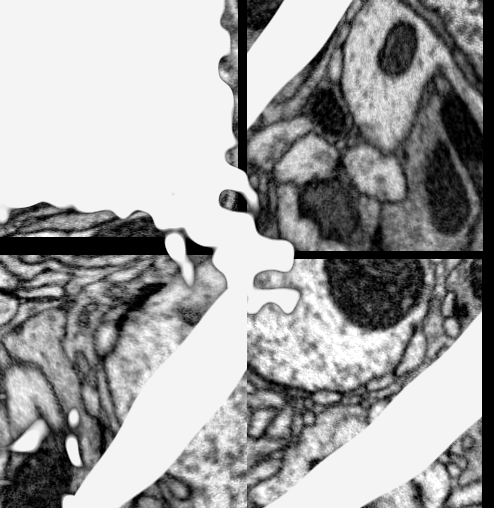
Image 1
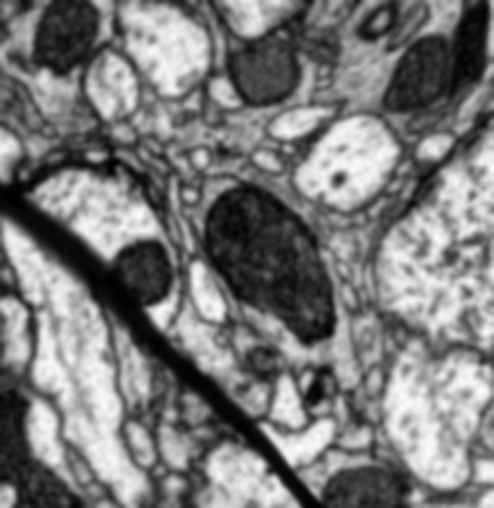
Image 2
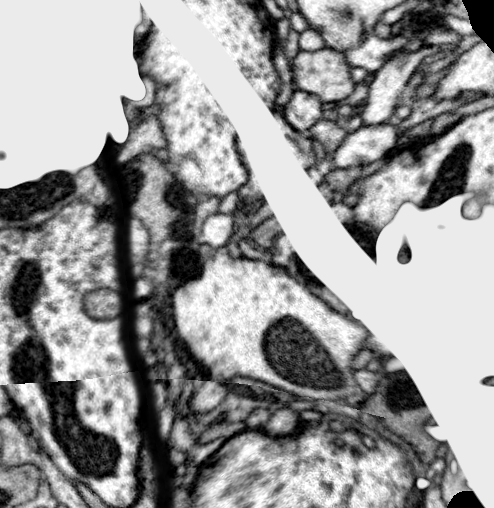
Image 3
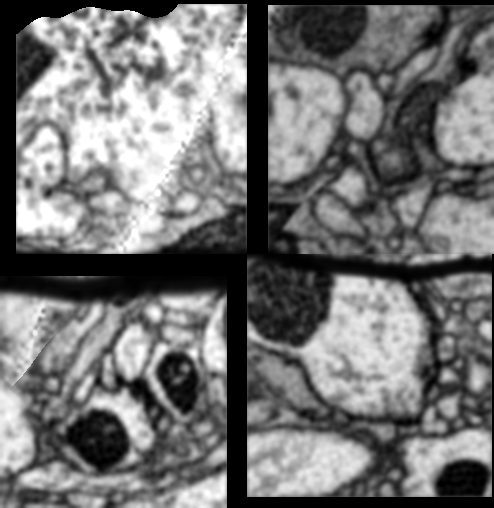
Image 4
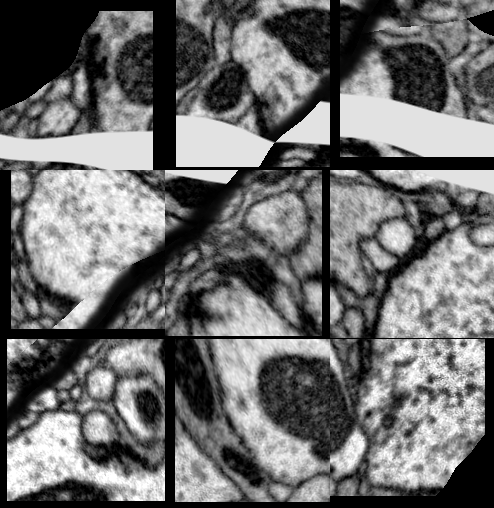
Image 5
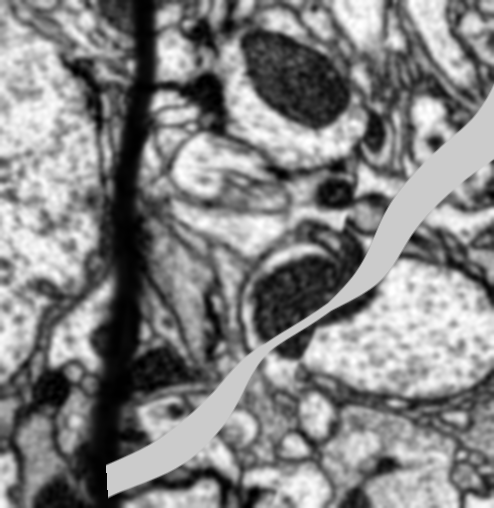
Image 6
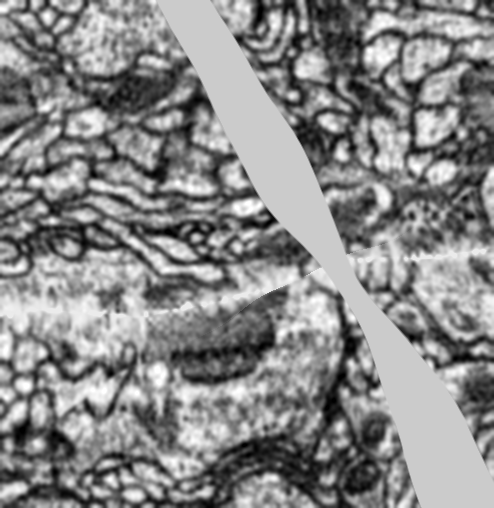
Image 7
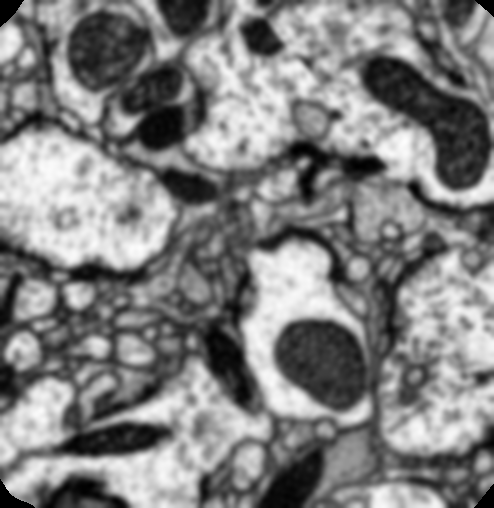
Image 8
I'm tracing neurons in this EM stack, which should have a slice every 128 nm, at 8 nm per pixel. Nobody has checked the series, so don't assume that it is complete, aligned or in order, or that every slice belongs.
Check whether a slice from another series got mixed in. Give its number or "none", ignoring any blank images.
7

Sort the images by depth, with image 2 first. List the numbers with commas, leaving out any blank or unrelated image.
2, 4, 1, 6, 5, 8, 3

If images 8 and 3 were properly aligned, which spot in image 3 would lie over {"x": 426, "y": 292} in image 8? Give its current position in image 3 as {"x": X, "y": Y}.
{"x": 243, "y": 460}

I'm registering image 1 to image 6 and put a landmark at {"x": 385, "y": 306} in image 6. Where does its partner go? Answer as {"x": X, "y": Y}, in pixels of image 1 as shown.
{"x": 317, "y": 301}

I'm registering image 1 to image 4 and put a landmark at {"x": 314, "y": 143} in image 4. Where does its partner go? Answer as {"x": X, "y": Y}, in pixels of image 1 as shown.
{"x": 358, "y": 97}

